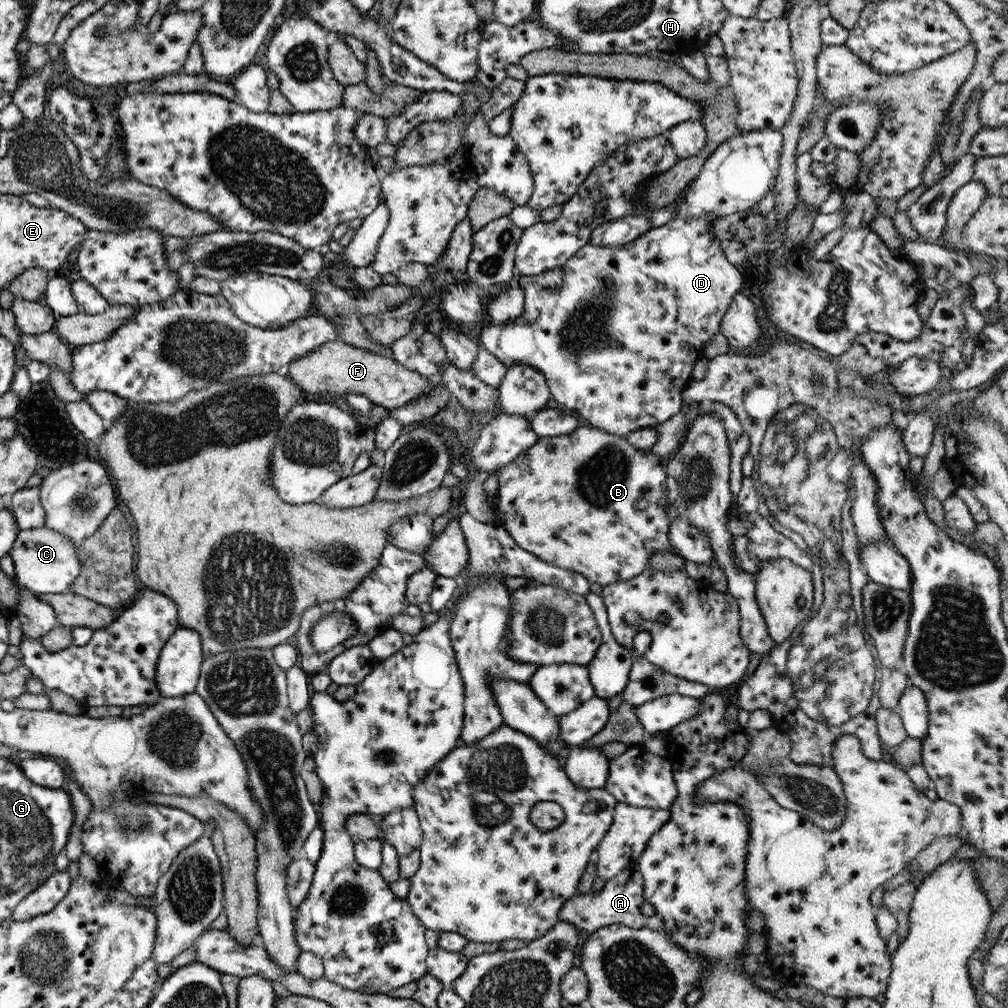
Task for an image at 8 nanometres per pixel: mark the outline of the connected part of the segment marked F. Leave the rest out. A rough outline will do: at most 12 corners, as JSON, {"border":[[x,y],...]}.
{"border":[[343,340],[290,360],[304,393],[362,394],[385,409],[432,379]]}

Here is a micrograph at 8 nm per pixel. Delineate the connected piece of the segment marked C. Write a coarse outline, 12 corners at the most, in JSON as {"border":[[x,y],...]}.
{"border":[[19,530],[15,580],[39,595],[72,592],[82,568],[68,536]]}

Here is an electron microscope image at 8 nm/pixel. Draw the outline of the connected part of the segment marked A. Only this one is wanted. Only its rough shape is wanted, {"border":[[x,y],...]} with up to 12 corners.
{"border":[[635,866],[598,894],[574,894],[559,921],[589,934],[644,928],[644,879]]}

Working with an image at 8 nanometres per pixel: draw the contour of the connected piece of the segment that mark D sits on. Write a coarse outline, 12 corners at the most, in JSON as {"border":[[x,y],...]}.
{"border":[[717,220],[585,244],[479,332],[612,435],[682,412],[744,276]]}

